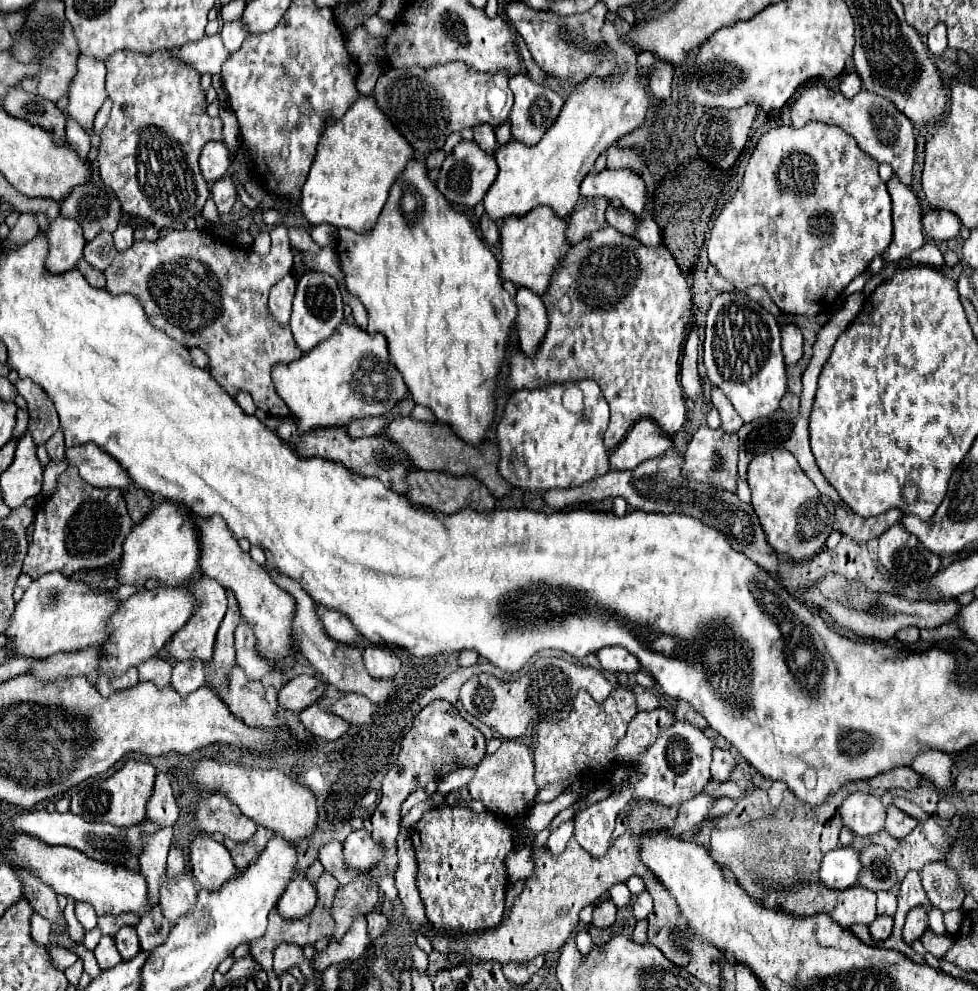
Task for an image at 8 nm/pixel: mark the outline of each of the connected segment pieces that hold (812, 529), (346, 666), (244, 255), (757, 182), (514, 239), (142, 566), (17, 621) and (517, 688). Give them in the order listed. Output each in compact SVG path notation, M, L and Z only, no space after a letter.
M769 450L753 458L747 470L747 482L751 488L751 506L759 516L769 546L777 554L787 554L795 562L805 562L817 554L827 536L833 532L835 504L823 498L813 482L799 468L793 454L787 450Z
M269 562L265 564L265 568L269 570L273 582L295 598L295 618L293 618L293 624L291 624L291 636L293 636L297 648L301 650L301 654L309 660L309 664L331 686L335 686L341 692L357 692L357 694L363 694L373 704L379 704L379 702L387 700L393 694L393 690L395 690L395 682L391 678L387 678L387 680L371 678L367 674L365 666L363 666L363 652L359 648L349 648L349 646L345 646L341 642L335 642L333 638L327 636L325 628L323 628L323 624L321 624L319 616L317 616L317 608L315 608L313 598L309 594L305 594L305 590L301 590L301 586L297 586L297 582L289 580L289 578L281 578L281 574L277 574L277 570L273 570L273 566L269 566Z
M277 224L271 230L271 252L261 258L253 250L231 248L221 238L211 236L205 230L167 230L155 242L135 242L129 250L119 252L105 270L107 290L111 294L133 294L141 302L149 322L175 338L187 348L201 348L211 358L211 376L229 396L245 390L253 396L257 408L271 416L287 416L285 402L273 390L271 368L277 362L293 362L303 356L295 344L289 325L279 325L268 312L268 298L273 284L277 284L293 268L293 250L289 248L289 234L285 224Z
M811 122L803 128L793 128L793 126L779 126L763 134L747 162L743 182L733 196L733 200L721 210L721 214L715 220L715 226L711 230L711 238L707 244L709 250L709 260L713 266L717 266L719 274L725 276L727 280L733 280L737 290L747 290L749 286L765 286L769 296L775 300L775 304L785 312L785 314L803 314L803 316L817 316L821 312L829 310L829 304L845 290L845 286L859 274L863 274L869 266L869 262L879 256L893 240L893 226L891 226L891 198L887 192L885 182L879 178L879 162L873 162L869 154L865 154L855 138L851 134L845 134L837 126L821 124L821 122Z
M539 206L521 218L505 218L501 226L501 280L511 280L515 286L525 286L543 296L549 288L551 274L561 260L561 246L563 252L567 248L565 230L567 218L559 218L547 206Z
M159 502L141 524L133 526L123 544L123 558L117 568L117 580L121 584L143 586L149 578L163 582L165 586L181 586L199 568L199 540L193 518L175 502Z
M59 572L45 574L33 580L17 602L5 630L5 638L13 638L13 646L3 646L3 650L15 658L47 658L57 652L77 652L99 646L107 638L105 624L117 606L119 602L111 598L111 592L99 592Z
M537 658L525 676L511 682L497 680L493 674L469 678L461 688L461 702L471 716L495 728L503 738L521 738L525 736L527 728L539 720L559 722L565 718L571 712L577 690L581 688L587 690L591 698L597 698L597 702L603 702L611 692L609 680L597 668L569 664L563 658Z

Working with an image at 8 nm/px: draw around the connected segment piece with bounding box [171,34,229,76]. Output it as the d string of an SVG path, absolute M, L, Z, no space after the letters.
M205 36L199 42L187 42L181 48L173 48L173 58L187 62L187 66L195 68L199 74L221 74L221 64L229 58L221 36Z

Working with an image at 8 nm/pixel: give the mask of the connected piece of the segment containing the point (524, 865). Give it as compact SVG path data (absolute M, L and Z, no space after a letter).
M523 848L523 850L511 852L511 854L505 858L505 868L507 868L507 874L509 874L509 880L511 880L511 882L529 878L531 872L533 872L533 868L535 868L533 858L531 858L531 850Z

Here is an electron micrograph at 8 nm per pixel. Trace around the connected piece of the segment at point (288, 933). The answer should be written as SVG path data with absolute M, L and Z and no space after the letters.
M325 870L319 880L315 882L315 890L317 890L317 904L315 908L299 918L299 920L283 920L277 910L273 908L271 914L269 914L269 926L267 926L267 932L257 940L257 942L251 942L249 944L249 952L253 954L253 958L263 966L263 970L271 970L271 964L273 964L273 950L283 944L283 942L291 942L291 944L299 944L299 946L305 946L305 944L313 944L317 942L319 938L327 936L331 938L333 936L333 918L331 918L331 904L333 904L333 896L335 896L335 890L339 888L339 882Z

